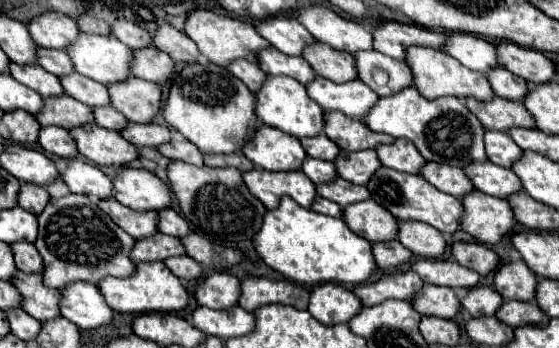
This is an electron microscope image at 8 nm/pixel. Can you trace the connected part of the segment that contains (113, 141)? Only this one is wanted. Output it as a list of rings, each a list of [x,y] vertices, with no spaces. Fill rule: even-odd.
[[[96,123],[76,127],[70,133],[78,143],[78,151],[96,165],[124,167],[138,159],[138,149],[132,143],[128,143],[120,133]]]

